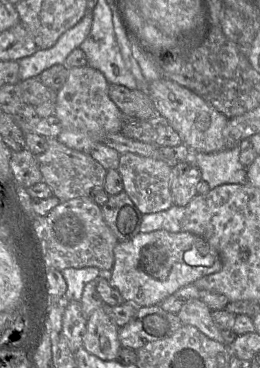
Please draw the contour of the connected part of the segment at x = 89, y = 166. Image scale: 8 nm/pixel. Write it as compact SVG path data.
M47 138L47 149L37 155L39 169L53 195L60 201L85 197L93 188L103 187L107 170L90 154L69 148L60 143L57 138Z

